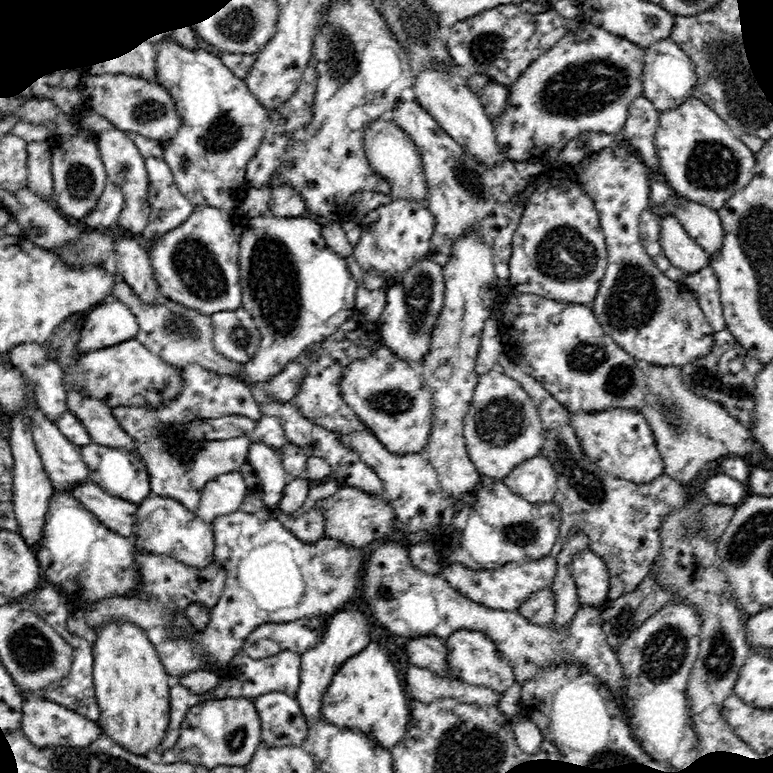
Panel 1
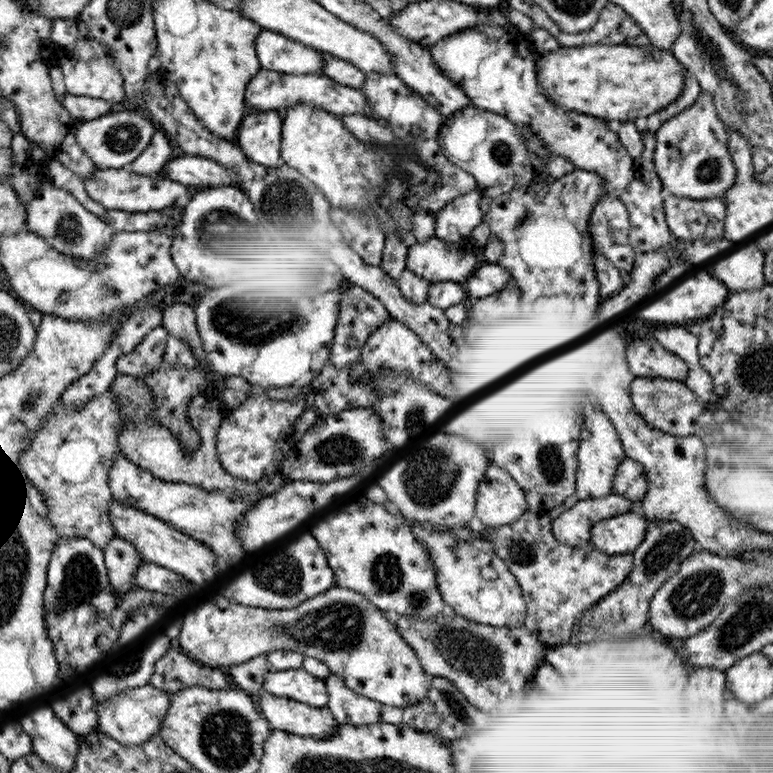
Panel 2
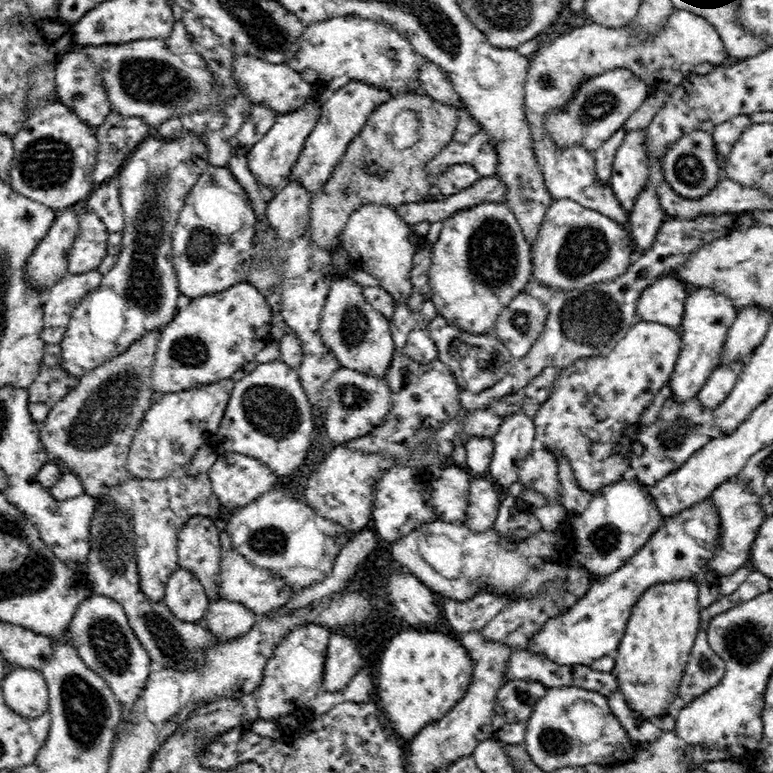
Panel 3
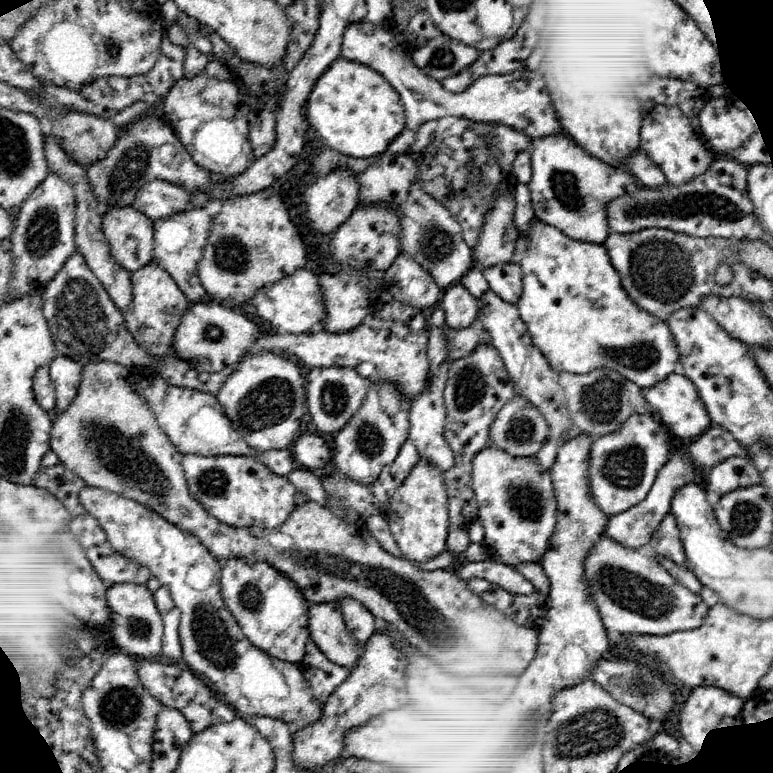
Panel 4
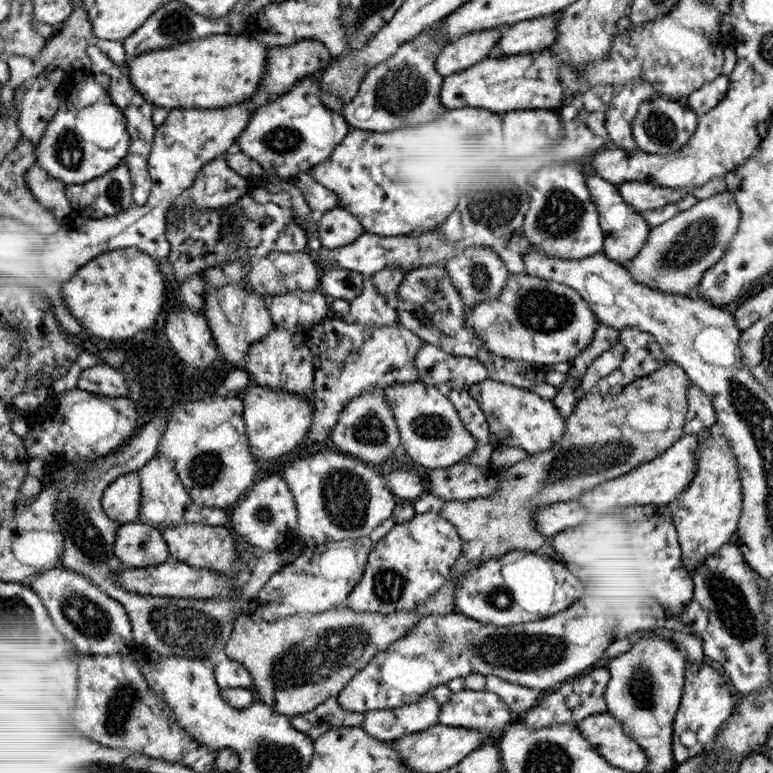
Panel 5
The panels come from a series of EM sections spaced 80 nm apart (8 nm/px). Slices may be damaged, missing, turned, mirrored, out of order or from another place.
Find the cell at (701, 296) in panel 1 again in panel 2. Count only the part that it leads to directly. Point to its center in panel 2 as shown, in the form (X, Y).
(345, 707)

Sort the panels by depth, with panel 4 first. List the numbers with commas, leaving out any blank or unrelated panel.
4, 5, 3, 2, 1

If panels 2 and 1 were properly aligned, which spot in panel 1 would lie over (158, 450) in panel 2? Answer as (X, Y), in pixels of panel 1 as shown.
(386, 146)

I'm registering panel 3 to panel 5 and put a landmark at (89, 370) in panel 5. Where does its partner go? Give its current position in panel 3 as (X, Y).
(346, 681)

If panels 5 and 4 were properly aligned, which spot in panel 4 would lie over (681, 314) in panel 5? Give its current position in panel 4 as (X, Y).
(583, 618)

